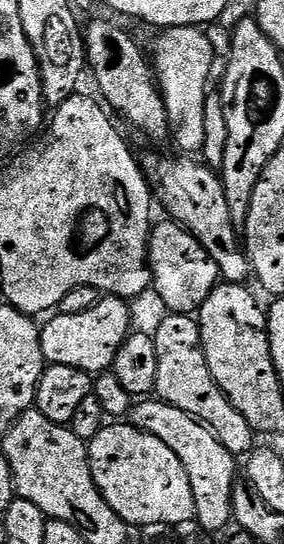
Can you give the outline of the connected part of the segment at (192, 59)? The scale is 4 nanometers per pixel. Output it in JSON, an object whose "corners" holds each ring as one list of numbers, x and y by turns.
{"corners":[[203,27,170,28,156,44,154,56,154,79,164,98,168,111,168,123,171,135,176,136,176,144,181,153,199,153,205,137,203,108,210,91,208,79,212,76,212,44]]}

